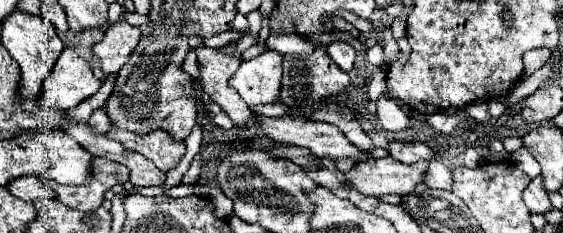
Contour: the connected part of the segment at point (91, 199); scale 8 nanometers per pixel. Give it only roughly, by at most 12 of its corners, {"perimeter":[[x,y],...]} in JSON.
{"perimeter":[[92,158],[90,180],[64,186],[38,176],[62,204],[90,212],[128,180],[128,168]]}

